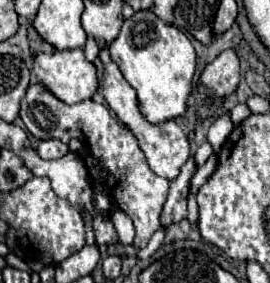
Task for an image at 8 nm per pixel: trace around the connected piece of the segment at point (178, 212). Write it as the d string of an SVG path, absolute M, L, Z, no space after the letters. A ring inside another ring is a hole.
M189 158L181 168L179 176L171 180L169 196L161 212L163 226L173 226L187 216L187 194L189 194L189 180L193 174L195 174L195 164L193 164L193 158Z

